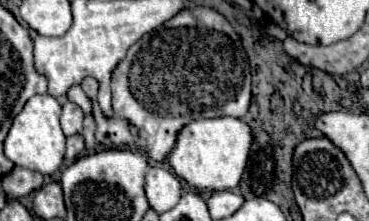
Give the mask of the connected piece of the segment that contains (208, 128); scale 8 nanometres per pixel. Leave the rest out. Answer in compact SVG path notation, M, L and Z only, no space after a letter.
M218 117L218 119L198 119L184 125L178 131L174 149L168 155L168 163L174 173L184 179L190 187L198 191L224 191L234 189L244 173L248 153L250 153L250 127L242 119L234 117Z

